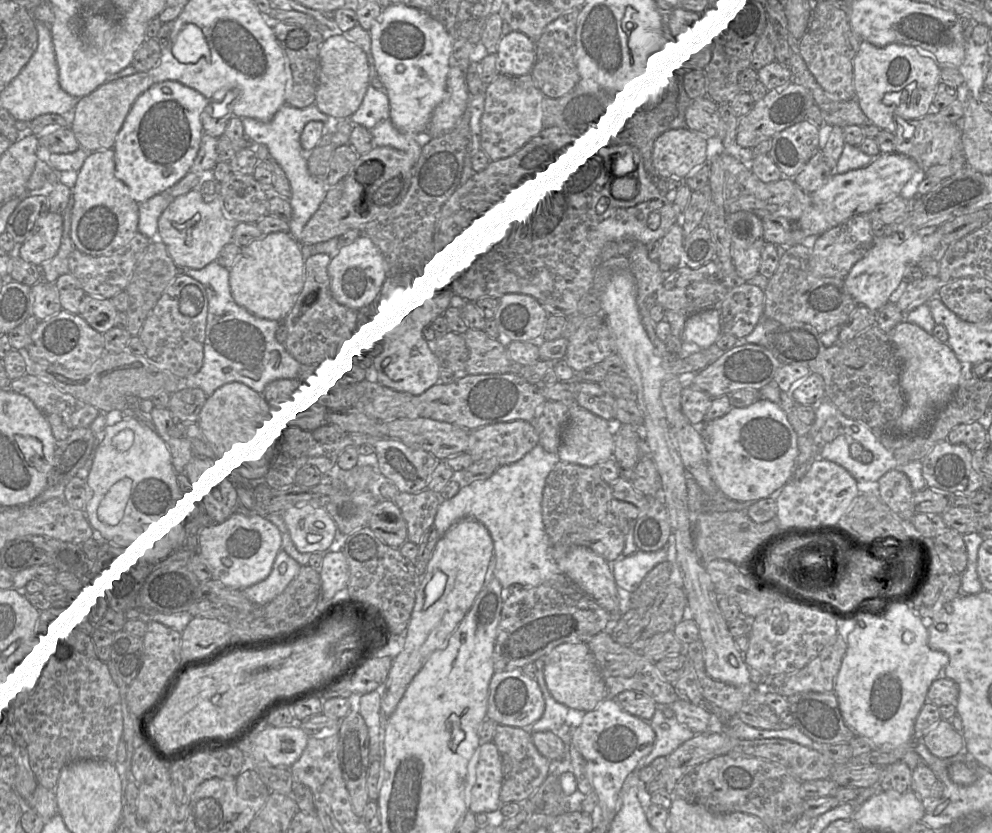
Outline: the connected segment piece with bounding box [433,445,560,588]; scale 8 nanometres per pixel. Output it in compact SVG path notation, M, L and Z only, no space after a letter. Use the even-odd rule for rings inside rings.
M536 445L517 462L499 466L487 479L461 486L453 498L441 501L437 509L433 525L439 537L443 536L457 521L472 517L486 527L493 540L494 577L500 582L502 588L513 584L519 584L523 588L540 586L560 573L551 557L551 546L549 546L541 509L546 478L559 461L558 453L547 452L541 445Z

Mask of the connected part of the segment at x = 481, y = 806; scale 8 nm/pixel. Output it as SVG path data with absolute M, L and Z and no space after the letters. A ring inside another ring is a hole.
M493 741L482 744L476 767L476 780L471 791L469 810L474 814L491 813L501 807L502 763Z

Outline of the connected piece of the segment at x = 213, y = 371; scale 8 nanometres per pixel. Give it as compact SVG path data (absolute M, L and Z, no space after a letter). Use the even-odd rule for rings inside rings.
M214 261L201 269L180 269L180 273L199 281L205 287L208 297L203 366L196 374L185 377L185 387L200 388L209 397L225 384L242 383L262 394L265 388L274 381L297 380L304 375L307 369L286 350L284 344L276 339L276 332L283 322L259 318L234 301L230 289L229 269L220 265L218 261Z

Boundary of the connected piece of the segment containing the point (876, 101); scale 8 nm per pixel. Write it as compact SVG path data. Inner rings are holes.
M861 40L859 49L852 60L852 78L855 98L865 116L880 130L895 133L896 126L903 120L914 120L929 113L937 87L941 82L941 69L927 53L910 45L891 43L877 47Z

